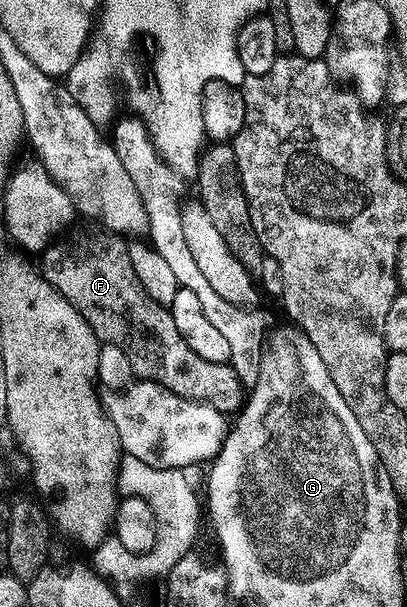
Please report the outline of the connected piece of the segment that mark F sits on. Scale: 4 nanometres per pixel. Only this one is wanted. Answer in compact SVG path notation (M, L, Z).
M103 227L76 228L57 236L43 250L38 268L46 280L90 323L101 343L126 351L139 380L158 383L182 399L202 401L225 415L235 414L246 400L246 385L244 389L231 364L206 363L202 355L190 351L186 339L174 327L171 308L150 299L146 287L138 283L128 254L129 242Z

